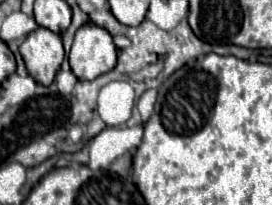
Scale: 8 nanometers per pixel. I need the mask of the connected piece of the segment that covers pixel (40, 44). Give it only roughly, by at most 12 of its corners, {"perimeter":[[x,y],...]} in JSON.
{"perimeter":[[38,27],[20,45],[30,77],[50,85],[62,39]]}

